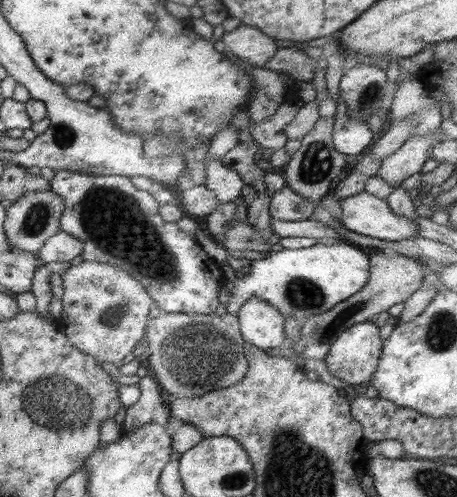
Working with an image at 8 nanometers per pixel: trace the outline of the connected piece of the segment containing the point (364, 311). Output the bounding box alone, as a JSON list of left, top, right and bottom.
[287,251,429,360]

